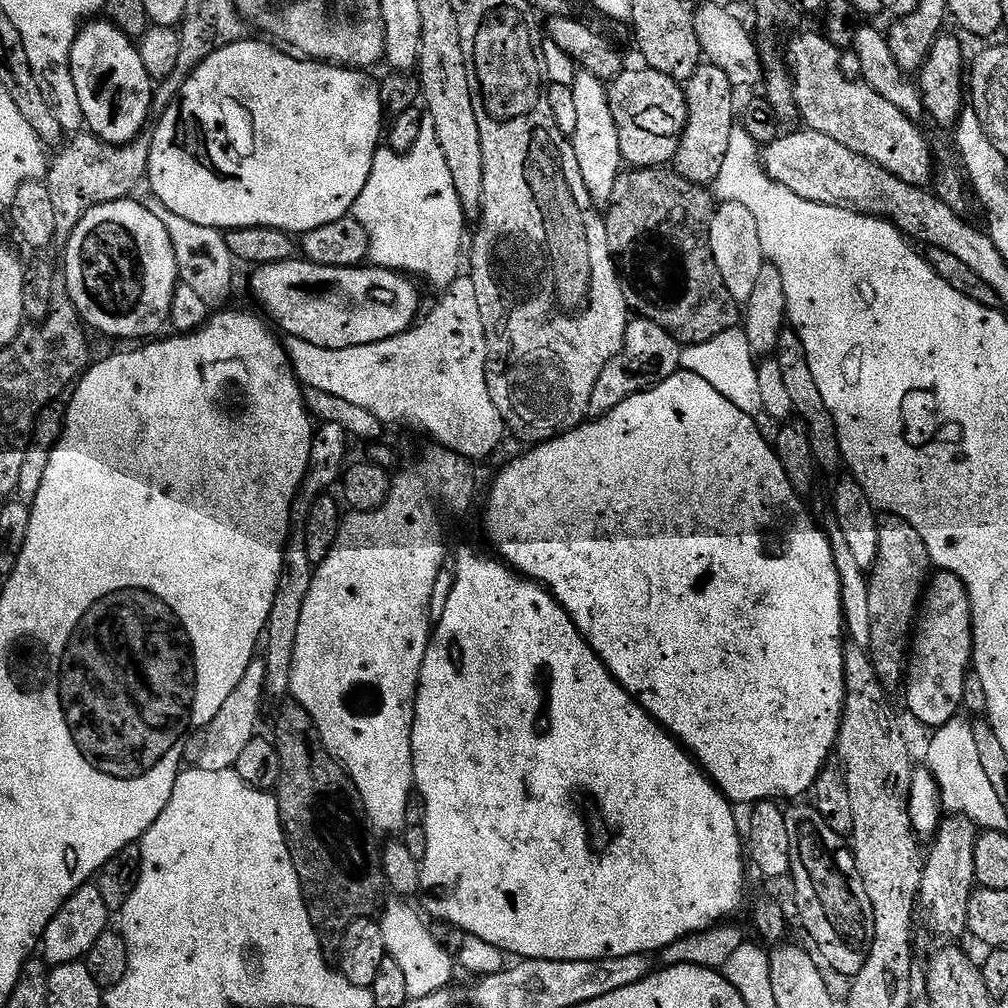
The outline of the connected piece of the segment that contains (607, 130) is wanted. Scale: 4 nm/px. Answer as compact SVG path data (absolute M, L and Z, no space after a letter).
M577 71L576 81L570 87L574 94L578 130L570 137L574 146L574 158L578 158L578 170L582 174L582 182L586 182L586 190L590 190L590 198L597 209L607 209L614 194L614 182L620 177L622 161L618 146L618 126L614 126L614 114L610 114L608 90L605 81L594 78L594 74Z

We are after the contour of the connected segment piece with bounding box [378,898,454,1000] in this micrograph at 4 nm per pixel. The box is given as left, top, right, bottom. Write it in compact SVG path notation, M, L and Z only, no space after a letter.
M392 898L385 903L378 923L382 930L382 942L387 956L398 962L406 977L406 994L409 1000L426 998L426 994L434 994L438 990L449 987L452 980L453 953L442 950L438 942L434 942L434 934L419 911L411 908L411 903L400 898Z

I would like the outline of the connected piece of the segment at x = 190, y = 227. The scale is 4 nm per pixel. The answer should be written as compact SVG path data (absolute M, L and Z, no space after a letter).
M151 190L145 191L145 196L141 195L139 202L146 206L146 210L150 210L150 214L154 214L154 218L162 222L162 226L166 226L166 234L170 234L170 242L174 246L182 283L191 286L201 296L202 302L209 306L227 305L224 303L232 292L234 259L226 244L225 233L219 228L198 226L198 222L189 222L187 218L174 214L174 210L166 210L166 206L162 206L160 199Z

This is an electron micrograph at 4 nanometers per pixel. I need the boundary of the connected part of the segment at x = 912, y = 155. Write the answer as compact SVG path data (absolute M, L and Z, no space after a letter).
M817 32L794 37L786 51L786 60L796 87L799 119L804 119L811 131L830 134L834 142L842 142L842 146L872 160L902 182L915 188L925 187L933 175L934 163L932 148L920 133L920 126L902 114L894 102L886 102L886 98L882 98L882 94L864 83L863 79L851 80L840 69L841 49L835 48L827 35Z

